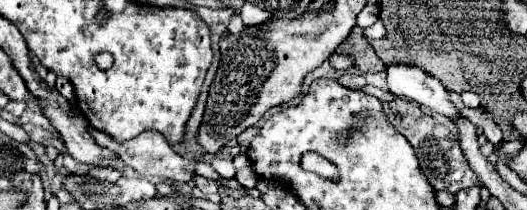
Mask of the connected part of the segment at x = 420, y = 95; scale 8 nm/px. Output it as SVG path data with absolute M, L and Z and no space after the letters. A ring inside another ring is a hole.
M403 63L387 65L387 87L391 93L397 93L421 105L427 105L449 119L459 117L459 111L449 101L449 93L441 85L441 81L437 81L435 77L431 77L419 67L403 65Z

